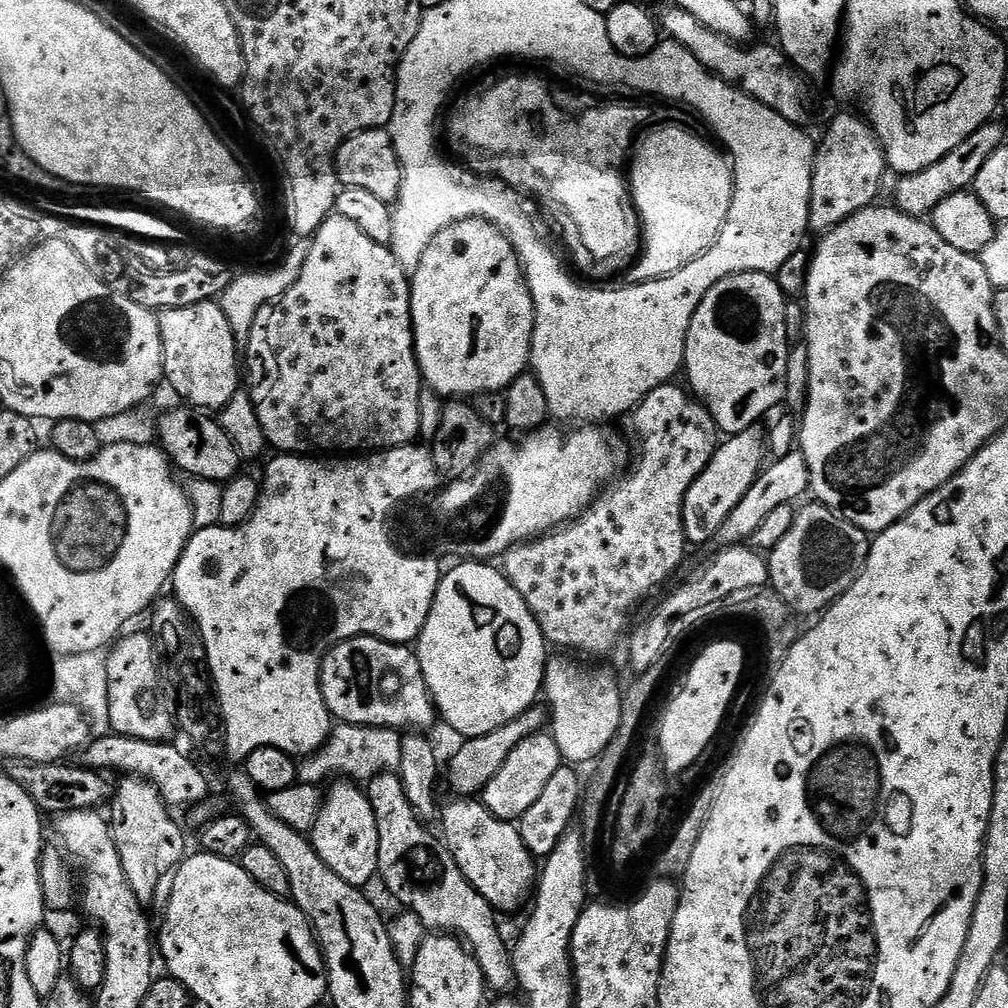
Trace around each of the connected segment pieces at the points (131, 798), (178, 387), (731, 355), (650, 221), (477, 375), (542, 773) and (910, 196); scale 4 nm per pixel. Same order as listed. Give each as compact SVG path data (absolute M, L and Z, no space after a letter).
M125 776L119 781L121 784L114 788L112 804L112 816L110 815L110 827L112 837L116 843L118 854L122 858L122 870L126 874L126 882L130 882L130 890L141 902L147 902L160 888L160 879L167 877L169 873L180 867L181 860L185 859L184 832L176 825L173 813L170 811L164 799L158 794L156 787L139 776Z
M211 298L185 308L165 308L158 319L166 384L184 399L181 401L187 407L204 414L218 414L242 384L242 370L236 366L238 338L230 330L226 314Z
M767 272L734 274L715 284L706 298L702 298L690 322L683 367L683 371L688 372L687 387L714 418L721 433L728 436L757 427L768 411L781 407L786 400L786 362L790 347L790 337L786 334L786 306L789 301L776 279Z
M666 124L650 133L643 142L638 156L633 157L630 166L630 191L633 207L637 215L646 220L648 228L648 244L646 244L646 260L638 266L632 278L650 278L664 272L670 272L682 266L696 252L706 248L712 238L718 236L733 204L735 188L735 169L731 161L725 158L706 141L698 138L687 127Z
M479 218L459 220L446 226L446 230L434 234L434 238L430 242L430 246L426 246L418 266L411 269L410 283L412 285L412 337L416 343L416 362L420 367L423 383L427 387L429 384L438 395L448 396L444 398L472 398L468 396L483 398L489 394L503 393L516 379L529 371L532 358L532 335L536 321L534 302L528 289L525 265L516 257L516 251L513 250L507 236L495 224Z
M547 731L539 732L537 736L526 738L526 742L518 742L514 750L510 750L510 758L502 762L502 770L490 778L490 782L485 786L482 793L482 802L500 820L509 822L519 821L530 806L534 806L534 801L542 795L542 790L546 782L554 775L554 770L562 767L562 757L560 747L555 735Z
M989 122L974 130L974 134L966 138L966 142L954 146L954 150L950 150L946 158L934 162L934 166L909 176L901 176L894 197L895 207L911 216L924 218L935 210L938 202L950 198L950 194L971 189L978 178L978 170L982 170L982 162L986 162L986 158L990 158L990 154L994 154L994 150L998 150L1006 142L1003 126L996 123Z

